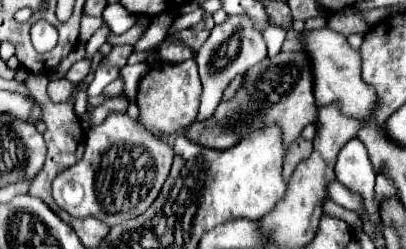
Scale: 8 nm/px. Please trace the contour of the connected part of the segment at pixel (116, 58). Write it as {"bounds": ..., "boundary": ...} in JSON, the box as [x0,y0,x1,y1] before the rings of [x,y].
{"bounds":[102,45,134,67],"boundary":[[[116,45],[108,57],[104,57],[102,61],[104,63],[112,63],[116,67],[124,67],[126,65],[126,59],[130,57],[130,53],[134,51],[134,45]]]}

